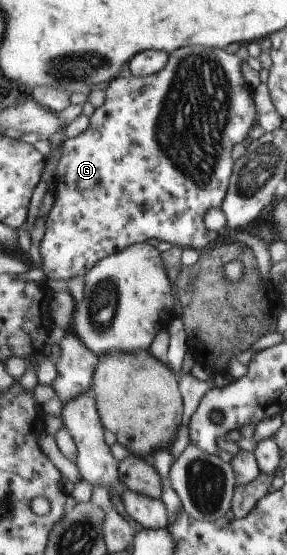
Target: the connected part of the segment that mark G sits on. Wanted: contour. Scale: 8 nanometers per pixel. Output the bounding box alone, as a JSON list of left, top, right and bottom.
[39,46,258,280]

